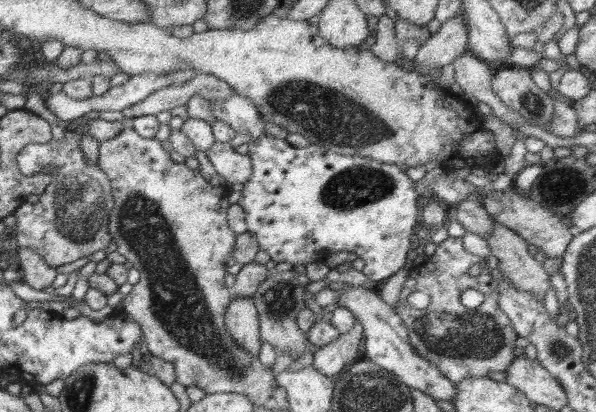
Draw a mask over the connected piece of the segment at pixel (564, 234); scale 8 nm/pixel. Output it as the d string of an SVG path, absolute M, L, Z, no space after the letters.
M487 187L478 197L485 211L499 224L515 231L528 244L540 248L547 257L562 257L569 241L573 238L570 224L566 219L558 219L552 211L540 207L540 204L529 198L527 193L516 188L507 189L504 193Z

